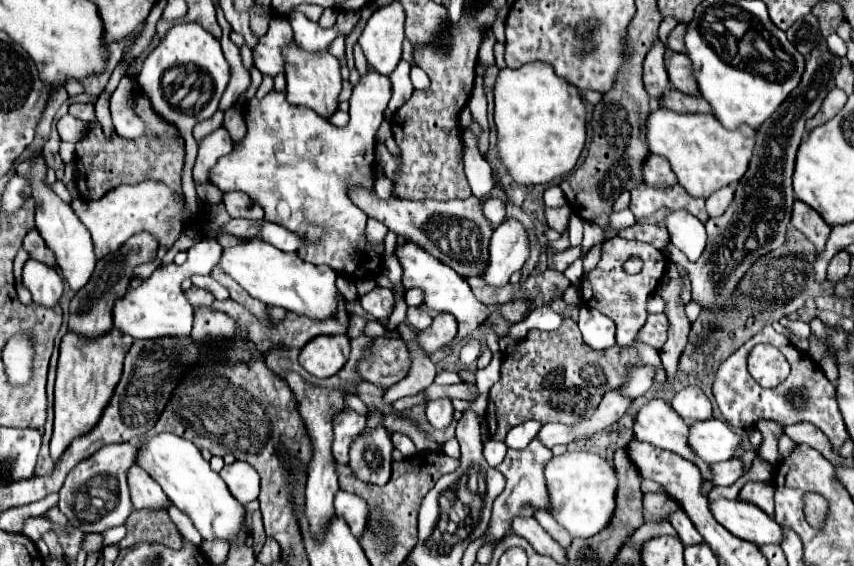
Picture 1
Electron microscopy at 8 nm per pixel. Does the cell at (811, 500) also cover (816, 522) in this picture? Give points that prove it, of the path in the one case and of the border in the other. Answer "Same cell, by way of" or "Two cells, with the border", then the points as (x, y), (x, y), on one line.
Same cell, by way of (810, 511)

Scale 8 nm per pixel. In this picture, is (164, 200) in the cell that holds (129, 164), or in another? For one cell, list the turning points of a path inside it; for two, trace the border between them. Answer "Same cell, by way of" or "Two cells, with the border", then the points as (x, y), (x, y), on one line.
Two cells, with the border (80, 198), (86, 201), (98, 201), (106, 193), (120, 185), (139, 185), (144, 181), (163, 183), (172, 190), (173, 194), (182, 195)

